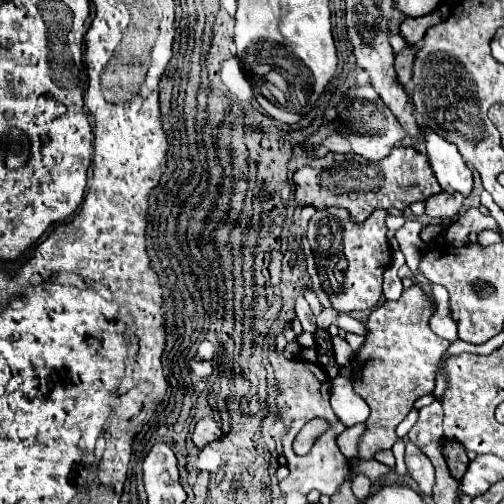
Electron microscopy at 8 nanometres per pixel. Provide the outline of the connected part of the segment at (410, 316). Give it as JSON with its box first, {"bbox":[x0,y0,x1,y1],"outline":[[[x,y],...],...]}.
{"bbox":[353,285,449,459],"outline":[[[411,285],[403,291],[403,295],[397,301],[385,301],[377,309],[371,311],[367,319],[369,335],[365,337],[363,349],[353,357],[353,371],[355,371],[355,385],[353,391],[365,399],[365,403],[371,407],[371,415],[365,421],[365,433],[359,441],[359,459],[373,459],[377,451],[391,449],[395,443],[395,427],[407,417],[407,413],[413,409],[413,403],[425,395],[431,393],[435,387],[435,371],[441,355],[447,351],[449,341],[435,335],[431,331],[429,320],[435,312],[435,304],[432,295],[423,293],[419,287]]]}

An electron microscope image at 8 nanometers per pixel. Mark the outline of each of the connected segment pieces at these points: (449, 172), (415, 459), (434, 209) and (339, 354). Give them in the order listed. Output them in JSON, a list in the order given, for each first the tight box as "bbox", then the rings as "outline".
[{"bbox":[421,127,473,195],"outline":[[[421,127],[425,155],[429,157],[429,165],[441,185],[447,193],[459,191],[461,195],[469,195],[473,189],[471,171],[465,165],[463,157],[459,155],[457,147],[437,135],[435,131],[429,131],[429,127]]]},{"bbox":[405,441,433,495],"outline":[[[407,441],[405,463],[407,463],[409,475],[417,481],[419,489],[429,495],[433,487],[433,467],[431,467],[431,461],[425,457],[425,453],[419,451],[411,441]]]},{"bbox":[425,193,463,217],"outline":[[[443,193],[443,197],[425,199],[425,213],[429,217],[453,217],[461,209],[463,197],[451,197]]]},{"bbox":[333,337,353,367],"outline":[[[335,337],[333,339],[333,355],[335,355],[335,361],[343,367],[343,365],[349,365],[351,363],[351,357],[353,357],[353,349],[349,347],[349,343],[341,337]]]}]

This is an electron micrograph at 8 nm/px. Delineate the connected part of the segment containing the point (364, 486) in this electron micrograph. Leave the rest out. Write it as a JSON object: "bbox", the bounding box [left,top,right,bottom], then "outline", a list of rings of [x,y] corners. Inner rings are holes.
{"bbox":[353,473,371,499],"outline":[[[359,473],[357,475],[357,479],[353,481],[353,493],[359,497],[359,499],[365,499],[369,493],[371,493],[371,479],[367,477],[367,475],[363,475],[363,473]]]}

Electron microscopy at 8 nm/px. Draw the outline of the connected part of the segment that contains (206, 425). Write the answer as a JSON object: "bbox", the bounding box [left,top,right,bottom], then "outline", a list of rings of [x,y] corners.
{"bbox":[193,417,221,449],"outline":[[[203,417],[197,425],[195,425],[195,431],[193,431],[193,443],[201,449],[213,441],[217,441],[221,435],[221,429],[219,425],[215,423],[215,419],[211,417]]]}

